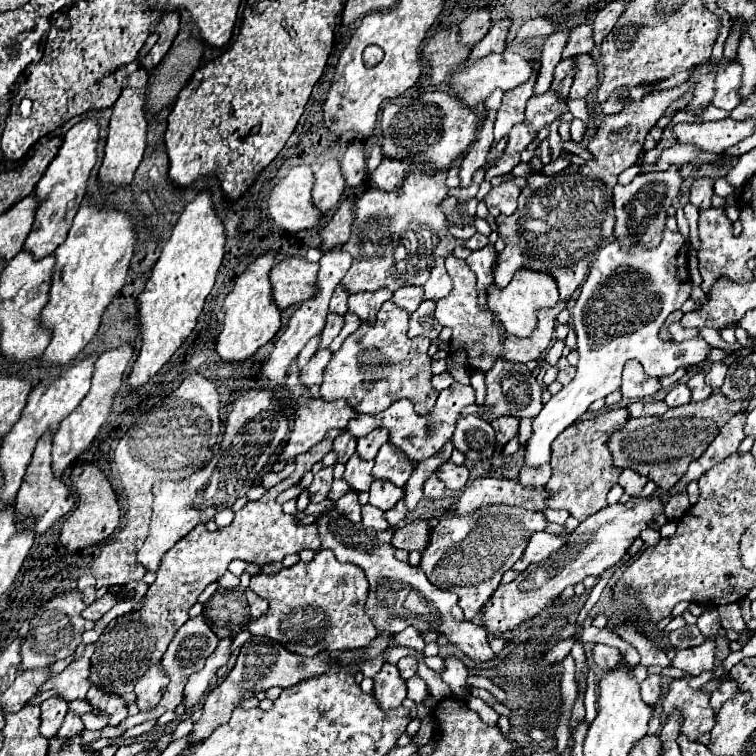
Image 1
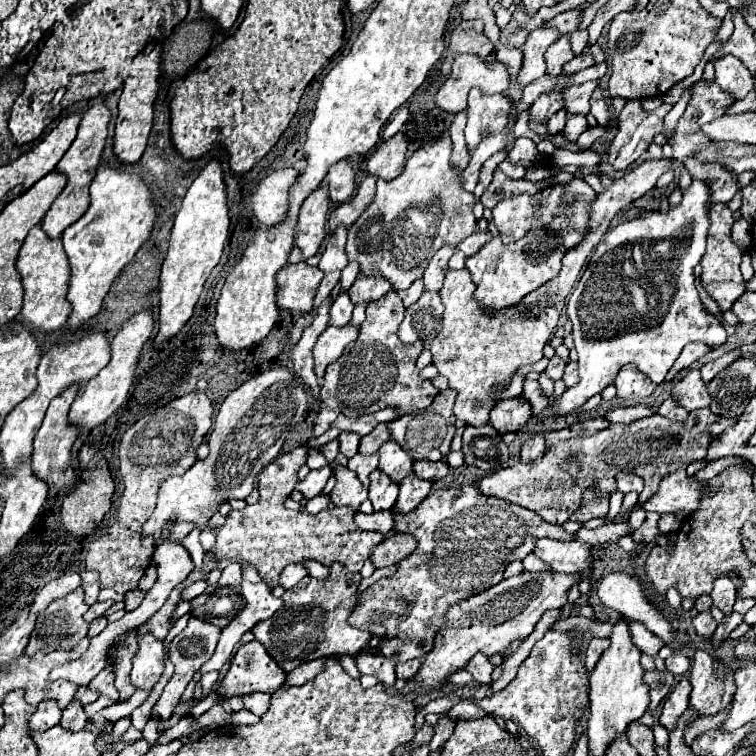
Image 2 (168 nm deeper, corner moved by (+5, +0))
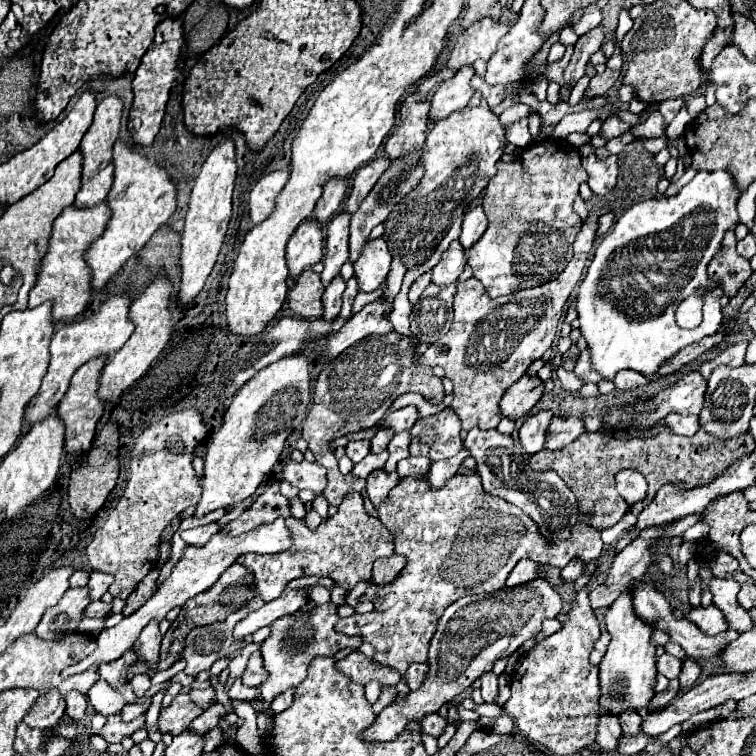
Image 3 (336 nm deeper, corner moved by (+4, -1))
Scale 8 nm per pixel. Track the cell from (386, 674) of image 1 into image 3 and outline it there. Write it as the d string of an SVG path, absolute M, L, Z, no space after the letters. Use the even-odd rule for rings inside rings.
M352 652L348 658L338 660L334 668L342 672L344 676L348 676L352 682L362 684L362 686L366 686L370 680L376 680L380 682L382 688L386 688L386 686L396 686L402 680L402 676L396 674L396 670L376 666L372 660L368 660L360 652Z

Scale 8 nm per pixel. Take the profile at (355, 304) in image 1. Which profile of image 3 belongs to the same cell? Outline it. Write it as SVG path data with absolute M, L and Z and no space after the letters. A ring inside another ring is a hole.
M384 236L364 244L358 260L354 262L360 292L372 292L386 280L390 270L390 260L392 254L388 252Z

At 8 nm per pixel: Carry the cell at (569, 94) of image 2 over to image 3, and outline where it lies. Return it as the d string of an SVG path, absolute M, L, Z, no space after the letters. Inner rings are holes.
M606 68L604 74L596 74L596 76L590 80L590 86L588 86L586 94L592 94L592 96L602 96L602 94L606 94L606 92L614 86L614 82L620 78L620 74L622 74L622 70L608 70L608 68Z

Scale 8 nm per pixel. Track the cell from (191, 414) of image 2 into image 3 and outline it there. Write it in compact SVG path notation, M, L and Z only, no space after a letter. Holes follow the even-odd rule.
M180 410L180 412L174 412L166 418L162 418L160 422L152 424L150 428L146 428L140 434L140 438L136 440L136 446L132 450L130 480L124 490L124 496L120 498L118 506L110 512L104 526L94 534L94 540L90 542L90 546L86 550L88 564L92 570L106 572L106 574L114 576L114 582L108 588L108 592L114 598L126 600L134 592L138 582L154 568L152 564L158 560L158 544L160 544L162 530L182 510L186 510L188 506L196 506L200 502L202 488L200 488L200 482L192 468L192 454L194 454L196 446L206 438L206 434L208 434L208 428L206 428L202 414L198 410Z

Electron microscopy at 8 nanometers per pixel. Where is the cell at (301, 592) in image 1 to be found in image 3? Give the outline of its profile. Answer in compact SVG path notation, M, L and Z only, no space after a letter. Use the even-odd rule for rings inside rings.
M332 602L322 604L314 608L308 614L290 614L284 618L278 618L272 624L272 636L264 640L262 644L262 658L264 658L264 668L268 672L268 678L258 686L258 694L262 702L252 700L252 708L260 714L270 708L272 700L286 692L288 688L294 688L302 682L306 676L308 664L318 658L318 656L334 656L342 648L352 648L356 650L362 642L358 638L344 638L344 634L334 632L334 624L338 622L336 606Z

